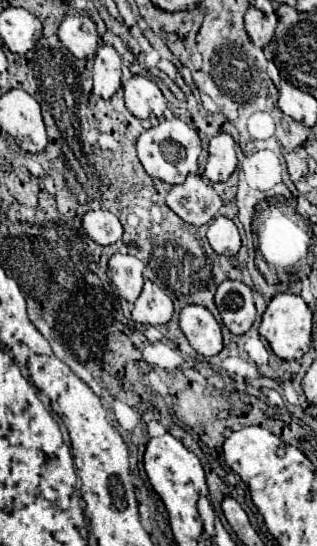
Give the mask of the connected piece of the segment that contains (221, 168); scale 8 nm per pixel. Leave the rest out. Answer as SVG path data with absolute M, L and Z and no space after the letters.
M221 133L209 143L209 157L205 167L205 177L209 181L227 181L237 167L235 141L231 135Z

